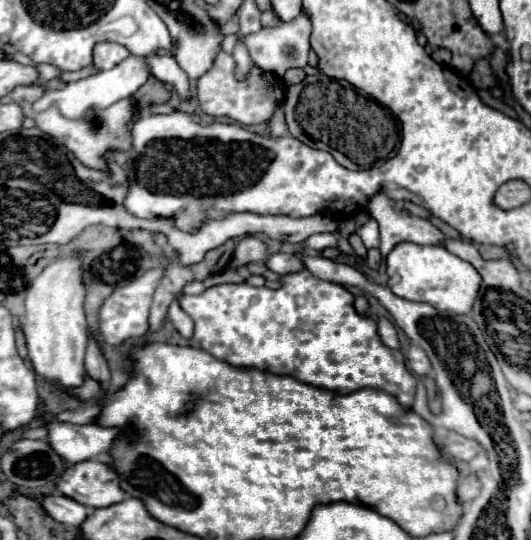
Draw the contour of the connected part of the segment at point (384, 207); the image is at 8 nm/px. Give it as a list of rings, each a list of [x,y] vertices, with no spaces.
[[[377,194],[369,202],[369,214],[381,228],[381,254],[387,256],[397,244],[413,242],[423,246],[443,246],[445,234],[425,218],[415,218],[399,202]]]

